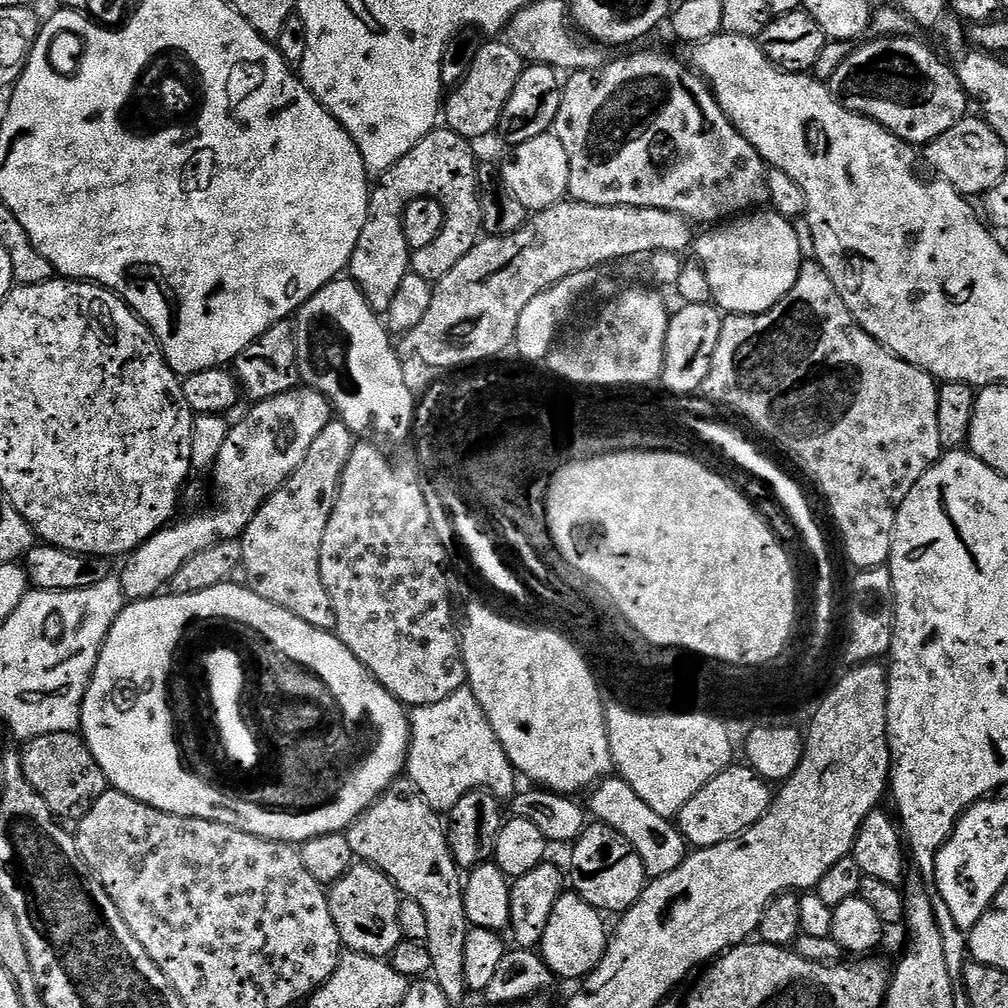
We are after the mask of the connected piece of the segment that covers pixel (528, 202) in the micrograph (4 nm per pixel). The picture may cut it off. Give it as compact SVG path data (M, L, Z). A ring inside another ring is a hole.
M554 134L530 138L530 142L517 144L511 151L504 165L499 165L500 179L509 194L518 198L518 202L522 202L529 213L541 212L544 208L559 204L568 196L570 158L566 158L566 146L562 146Z

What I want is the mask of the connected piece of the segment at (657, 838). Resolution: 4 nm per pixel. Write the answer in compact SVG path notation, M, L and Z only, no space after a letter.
M605 778L591 789L592 812L601 824L608 824L618 830L638 850L638 858L642 858L642 866L649 877L669 874L681 866L690 853L690 845L671 819L656 814L650 806L646 806L638 794L631 789L624 779Z

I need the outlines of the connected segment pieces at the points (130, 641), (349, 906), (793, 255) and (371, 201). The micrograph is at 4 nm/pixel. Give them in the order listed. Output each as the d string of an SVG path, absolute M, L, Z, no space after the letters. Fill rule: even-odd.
M236 582L219 584L210 590L202 590L198 594L186 594L185 596L161 594L153 596L151 600L137 600L125 606L120 617L114 622L114 626L102 646L100 657L96 663L96 669L92 675L92 681L88 683L84 700L80 704L79 731L82 733L84 741L88 743L88 748L94 754L98 766L102 766L104 777L108 779L109 785L115 791L125 792L130 798L134 798L138 802L146 802L163 812L222 822L226 826L234 826L238 830L254 834L258 838L281 840L287 844L295 844L297 846L302 846L307 840L313 840L319 836L329 836L335 832L343 833L349 828L387 788L391 788L396 783L398 777L405 771L408 758L408 739L412 737L412 725L405 705L399 704L373 678L371 672L362 666L362 662L358 662L358 658L354 658L354 654L350 654L350 650L346 650L344 643L336 637L335 631L323 632L321 628L310 626L310 622L302 622L302 618L298 618L290 610L286 610L274 602L266 602L266 598L262 598L258 593L253 592L251 588L247 586L239 588Z
M363 862L353 863L341 880L331 885L328 892L328 905L330 914L334 918L334 926L338 926L340 943L349 952L361 952L364 956L378 956L381 958L391 957L392 951L401 942L400 935L400 891L393 886L390 878L382 874L373 864Z
M756 210L713 227L709 236L695 241L695 259L706 270L706 278L710 278L713 301L725 313L756 316L770 310L794 286L802 263L796 227L777 212Z
M437 126L414 146L414 150L410 150L410 154L406 154L406 158L390 166L390 170L375 181L368 197L366 226L362 226L362 234L358 234L358 246L354 246L346 272L376 312L388 313L398 285L410 272L429 282L446 278L446 274L450 274L450 270L454 270L454 266L458 266L458 262L462 262L481 240L482 210L476 182L478 159L472 148L469 141L451 128ZM423 196L434 198L442 206L444 225L442 234L438 234L430 246L422 246L422 250L412 252L410 256L406 234L402 230L404 211L410 202ZM408 256L412 258L412 268L408 268Z

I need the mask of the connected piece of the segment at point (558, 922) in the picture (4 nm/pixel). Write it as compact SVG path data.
M571 890L558 898L554 914L550 914L550 926L546 926L544 941L539 946L553 977L580 982L592 973L608 946L610 932L608 928L604 929L604 920L597 908L589 906Z

